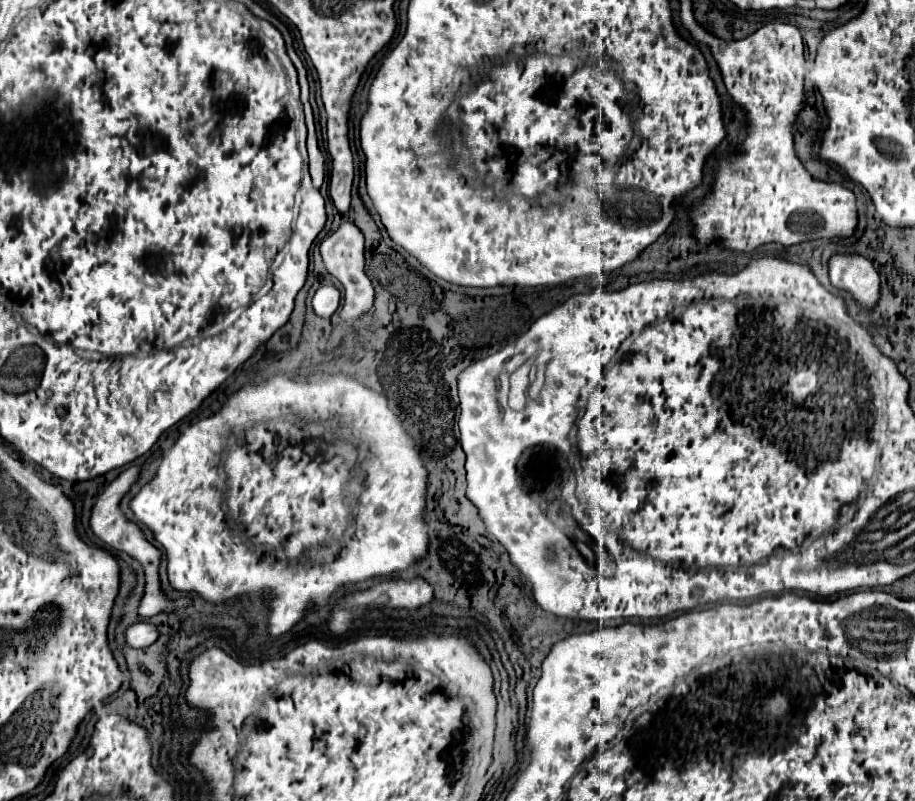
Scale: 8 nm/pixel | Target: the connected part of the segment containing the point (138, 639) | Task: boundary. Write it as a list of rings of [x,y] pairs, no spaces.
[[[136,622],[124,630],[124,640],[132,648],[146,648],[156,642],[158,630],[148,622]]]

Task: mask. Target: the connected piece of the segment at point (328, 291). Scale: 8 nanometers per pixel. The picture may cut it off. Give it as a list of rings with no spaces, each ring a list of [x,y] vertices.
[[[324,284],[316,290],[314,298],[312,298],[312,308],[318,316],[322,318],[330,318],[336,308],[338,308],[338,290],[332,286],[332,284]]]

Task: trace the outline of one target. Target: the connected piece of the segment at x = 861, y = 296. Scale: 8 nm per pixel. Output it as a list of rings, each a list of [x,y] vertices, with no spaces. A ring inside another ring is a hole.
[[[832,254],[828,266],[830,266],[830,282],[832,282],[832,286],[852,292],[854,300],[858,300],[862,308],[866,308],[866,310],[874,308],[874,304],[878,302],[880,282],[878,282],[878,272],[874,270],[874,266],[864,256],[860,256],[860,254]]]

